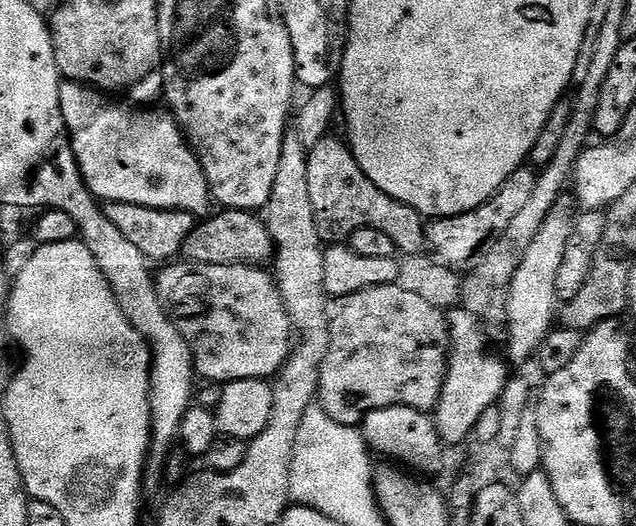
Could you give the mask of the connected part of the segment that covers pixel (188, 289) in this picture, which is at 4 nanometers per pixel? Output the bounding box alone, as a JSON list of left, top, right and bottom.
[155,262,295,381]

